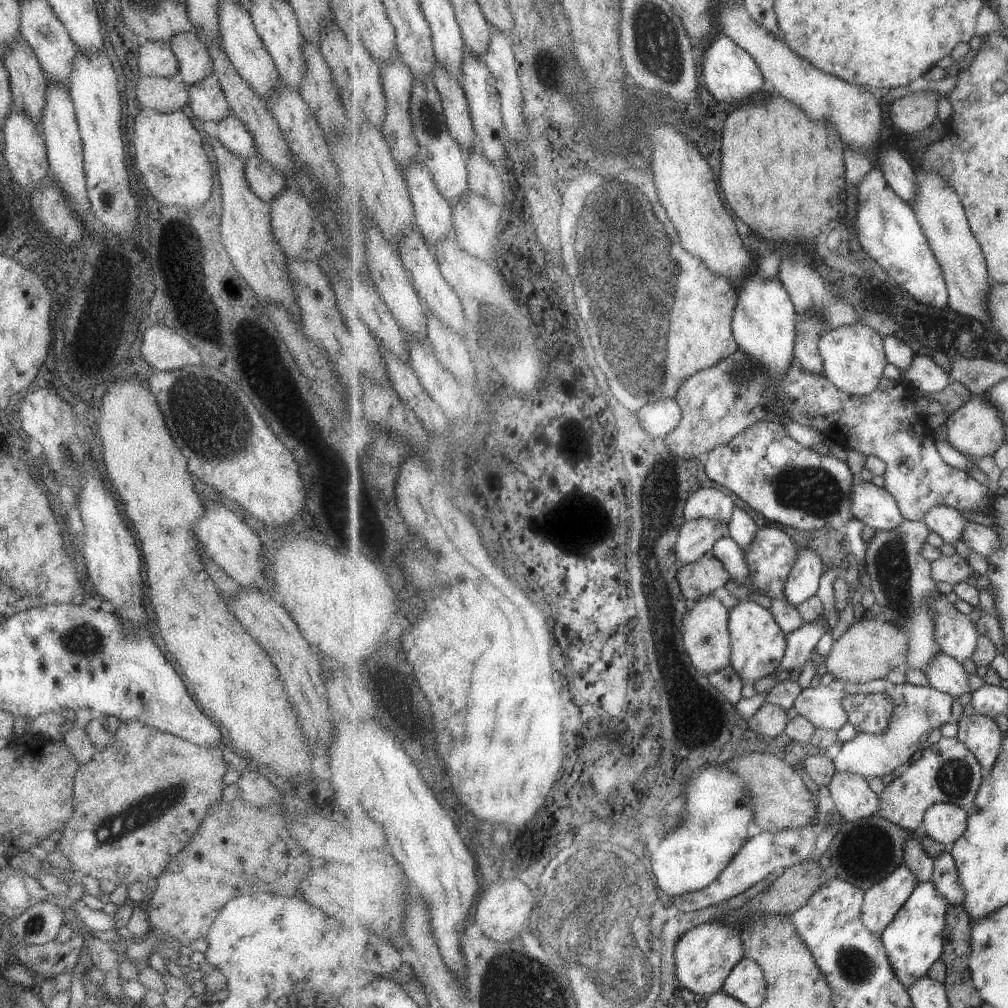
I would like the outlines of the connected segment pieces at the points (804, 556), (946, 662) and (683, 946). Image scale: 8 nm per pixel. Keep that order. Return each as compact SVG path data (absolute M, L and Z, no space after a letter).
M799 546L799 557L795 568L790 572L785 583L786 599L797 606L819 592L821 576L826 571L821 556L810 550L809 546Z
M945 652L938 653L933 664L925 670L930 685L959 698L971 692L971 676L964 663Z
M715 919L693 927L676 942L674 974L679 985L696 996L707 998L722 990L733 968L744 958L744 941L738 928L733 928L729 922Z

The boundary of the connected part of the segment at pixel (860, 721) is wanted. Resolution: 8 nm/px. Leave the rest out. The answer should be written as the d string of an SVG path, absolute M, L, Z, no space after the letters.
M864 690L843 700L847 721L857 732L881 734L889 728L896 704L889 693Z

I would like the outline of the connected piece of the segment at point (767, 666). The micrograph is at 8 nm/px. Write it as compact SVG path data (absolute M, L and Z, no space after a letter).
M738 601L730 610L729 628L732 632L732 667L745 683L775 675L787 655L789 636L776 621L774 614L754 601Z

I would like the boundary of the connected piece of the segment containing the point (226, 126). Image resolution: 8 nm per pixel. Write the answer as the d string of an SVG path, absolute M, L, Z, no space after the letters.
M231 113L217 123L215 138L227 152L237 156L241 162L249 160L256 153L253 138L249 136L249 132L245 130L241 121L237 120L237 117Z

